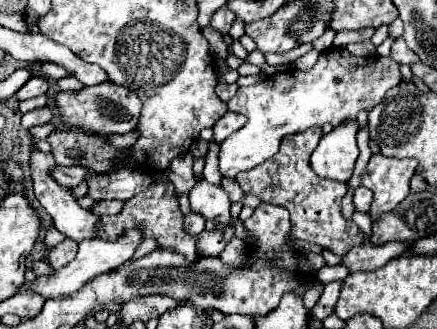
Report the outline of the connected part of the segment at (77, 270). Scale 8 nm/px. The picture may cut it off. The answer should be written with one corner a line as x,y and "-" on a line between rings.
129,230
115,242
99,240
99,238
83,240
79,244
79,252
77,252
75,260
65,264
61,270
53,270
53,274
49,274
49,276
37,276
33,282
25,282
25,286
21,286
21,292
37,290
37,294
41,294
43,298
59,298
65,294
73,294
75,290
79,290
85,282
93,280
95,276
105,274
105,272
121,266
123,262
127,262
133,256
135,248
139,246
139,240
141,240
141,230

